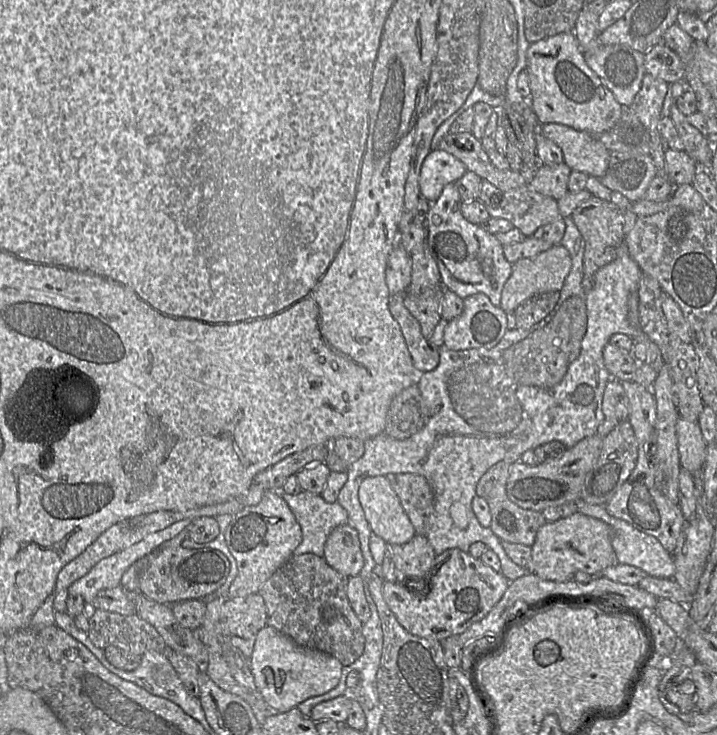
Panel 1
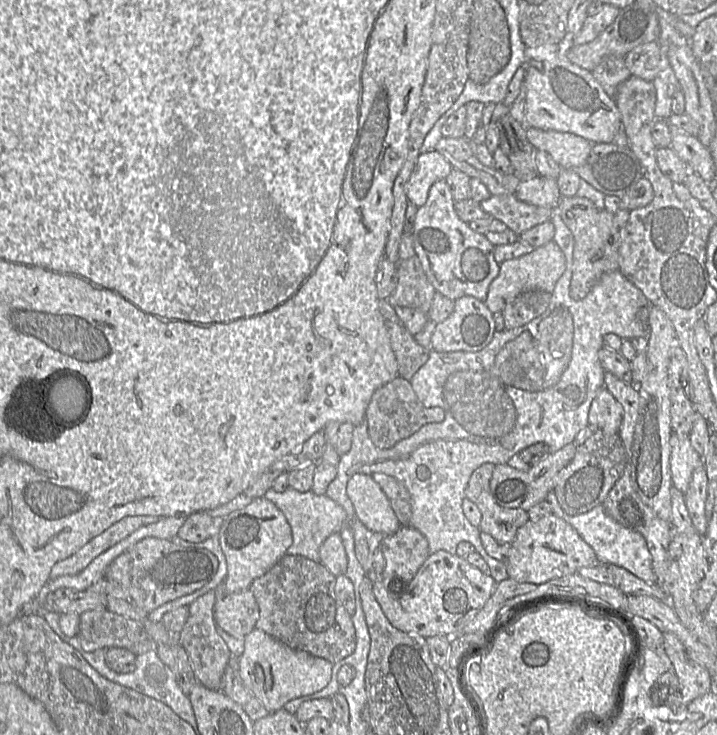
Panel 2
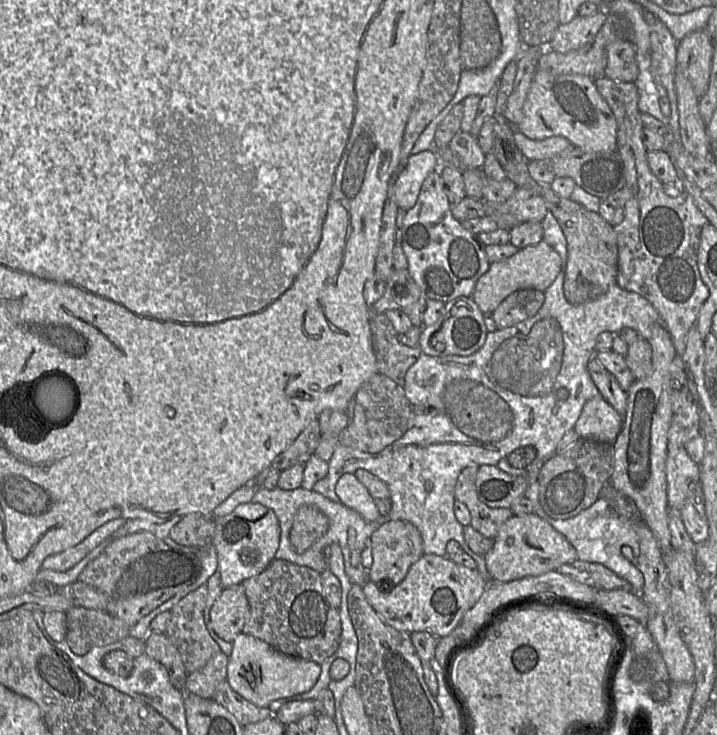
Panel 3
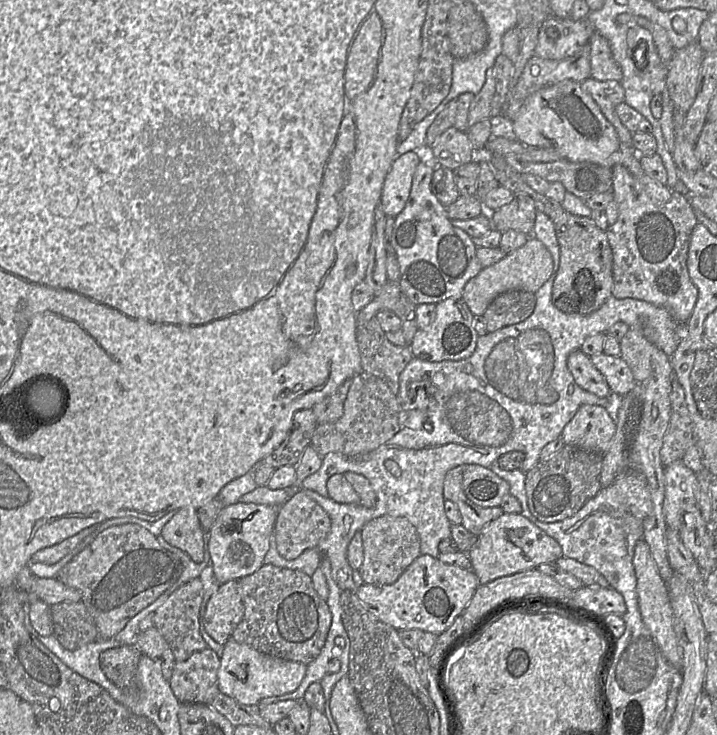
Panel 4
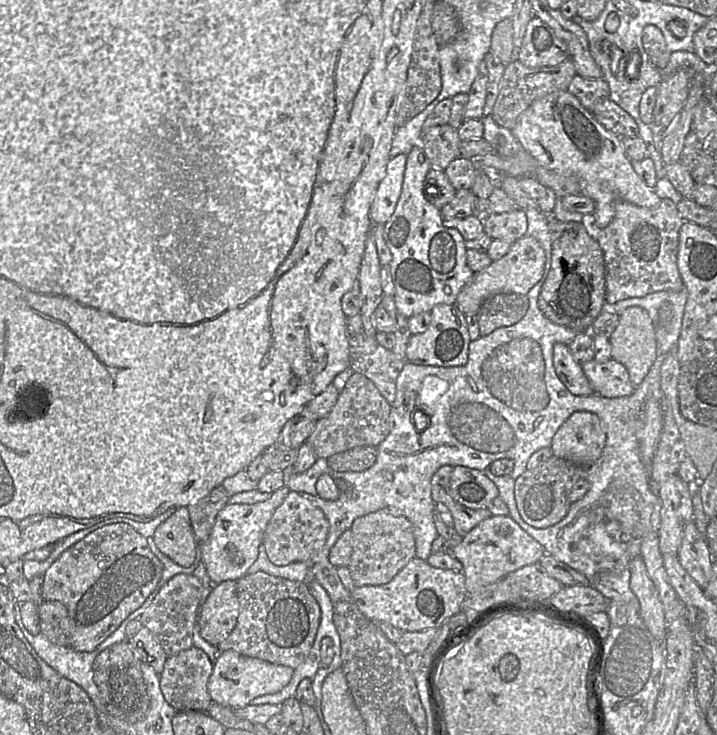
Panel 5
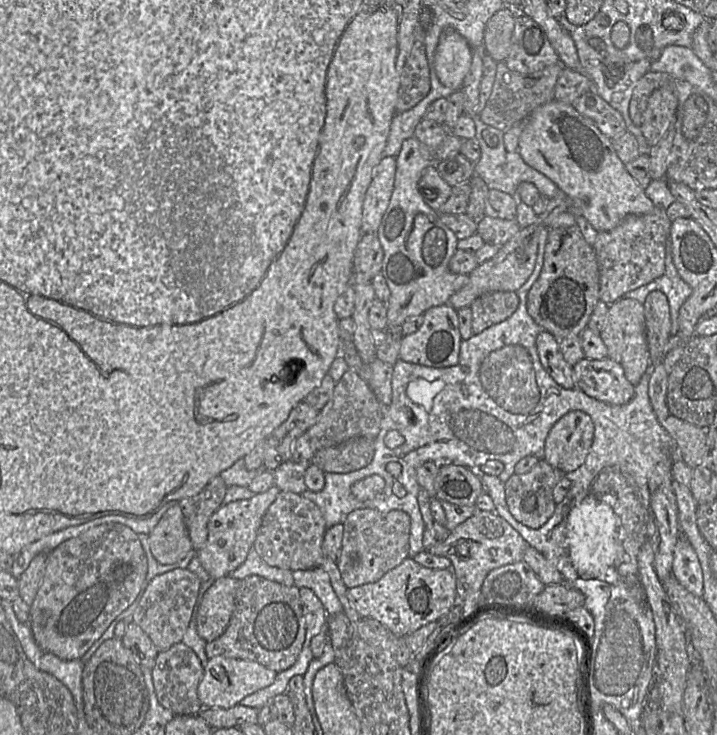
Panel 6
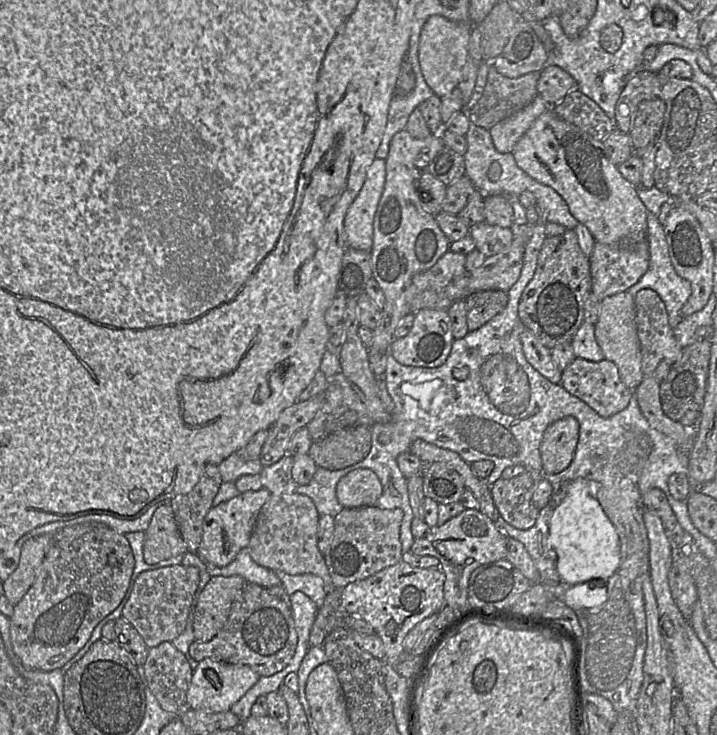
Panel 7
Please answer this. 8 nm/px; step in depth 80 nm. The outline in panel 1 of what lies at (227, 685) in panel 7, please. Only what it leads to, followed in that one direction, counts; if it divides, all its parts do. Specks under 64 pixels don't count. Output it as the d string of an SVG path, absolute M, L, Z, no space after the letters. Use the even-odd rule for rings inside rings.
M273 627L262 628L253 639L254 649L249 665L255 688L276 712L287 712L311 697L327 693L341 679L343 665L337 658L300 646Z

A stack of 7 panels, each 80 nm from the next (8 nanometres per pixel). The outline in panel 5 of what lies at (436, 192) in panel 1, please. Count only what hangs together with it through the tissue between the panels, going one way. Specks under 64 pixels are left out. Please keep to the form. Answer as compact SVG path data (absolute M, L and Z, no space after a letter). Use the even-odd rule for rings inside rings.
M406 154L391 157L386 175L379 183L370 207L370 220L373 225L384 225L392 216L402 191Z

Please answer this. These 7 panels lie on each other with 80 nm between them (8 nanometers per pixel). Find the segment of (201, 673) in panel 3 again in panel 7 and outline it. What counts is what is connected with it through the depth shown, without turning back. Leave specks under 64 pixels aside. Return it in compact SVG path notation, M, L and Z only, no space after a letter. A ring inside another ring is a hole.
M163 642L149 648L147 659L141 667L146 684L161 708L176 717L191 710L187 702L187 691L193 676L194 663L196 662L191 662L188 656L176 649L171 642Z

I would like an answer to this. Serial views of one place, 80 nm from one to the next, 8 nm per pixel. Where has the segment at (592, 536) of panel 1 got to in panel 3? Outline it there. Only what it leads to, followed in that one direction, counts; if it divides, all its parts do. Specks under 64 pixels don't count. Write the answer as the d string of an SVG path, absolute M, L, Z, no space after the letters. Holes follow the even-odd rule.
M536 514L513 515L502 524L493 541L493 547L483 556L493 581L509 582L539 576L578 560L575 548L566 537Z

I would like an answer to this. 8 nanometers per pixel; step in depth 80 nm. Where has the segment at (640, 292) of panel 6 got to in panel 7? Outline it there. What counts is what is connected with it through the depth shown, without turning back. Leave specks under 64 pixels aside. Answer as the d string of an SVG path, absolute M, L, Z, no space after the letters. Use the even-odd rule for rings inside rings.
M649 214L647 218L646 241L649 249L648 270L627 292L634 298L637 292L642 289L655 291L663 300L668 314L669 325L674 329L682 319L681 311L691 295L691 285L676 273L669 256L664 227L656 215L653 214Z

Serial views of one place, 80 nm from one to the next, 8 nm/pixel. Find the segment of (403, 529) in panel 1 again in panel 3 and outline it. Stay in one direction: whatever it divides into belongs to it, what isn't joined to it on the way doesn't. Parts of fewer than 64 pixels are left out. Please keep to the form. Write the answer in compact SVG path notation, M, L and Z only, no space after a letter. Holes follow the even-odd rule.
M353 473L343 474L336 483L335 492L339 497L341 503L357 513L359 513L366 521L383 523L388 520L383 518L377 508L374 499L369 494L367 488L355 477Z

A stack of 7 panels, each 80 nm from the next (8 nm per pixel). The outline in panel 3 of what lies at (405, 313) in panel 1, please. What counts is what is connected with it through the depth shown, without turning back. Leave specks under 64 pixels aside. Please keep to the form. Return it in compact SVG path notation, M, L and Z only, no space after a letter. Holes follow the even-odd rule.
M372 313L369 322L378 373L403 385L407 370L423 354L421 349L400 343L385 313Z

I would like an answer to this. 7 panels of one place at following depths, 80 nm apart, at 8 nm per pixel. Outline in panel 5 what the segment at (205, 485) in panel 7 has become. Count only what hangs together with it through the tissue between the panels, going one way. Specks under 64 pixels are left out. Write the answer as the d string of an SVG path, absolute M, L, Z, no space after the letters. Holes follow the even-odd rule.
M223 485L214 488L206 497L189 505L191 526L198 545L209 537L219 511L228 503L228 494Z

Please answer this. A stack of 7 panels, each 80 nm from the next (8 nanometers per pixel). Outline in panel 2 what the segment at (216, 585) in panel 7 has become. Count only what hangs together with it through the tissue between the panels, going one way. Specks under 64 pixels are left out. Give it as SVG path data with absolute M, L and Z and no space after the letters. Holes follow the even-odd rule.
M249 590L224 594L214 607L217 627L236 638L244 638L255 629L259 607Z

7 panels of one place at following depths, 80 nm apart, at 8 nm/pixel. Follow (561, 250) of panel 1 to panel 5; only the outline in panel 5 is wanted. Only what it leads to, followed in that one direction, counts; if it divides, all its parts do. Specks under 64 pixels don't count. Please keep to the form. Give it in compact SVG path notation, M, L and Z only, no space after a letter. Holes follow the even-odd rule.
M526 234L512 243L506 255L475 273L473 279L458 293L455 304L465 315L476 315L483 302L494 294L526 295L541 280L545 271L545 262L546 257L542 246L535 238Z

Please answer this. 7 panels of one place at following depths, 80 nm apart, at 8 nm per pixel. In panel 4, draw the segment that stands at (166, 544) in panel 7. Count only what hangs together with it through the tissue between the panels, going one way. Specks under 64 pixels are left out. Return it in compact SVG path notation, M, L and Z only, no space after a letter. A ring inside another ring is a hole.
M196 509L177 510L164 525L160 536L170 546L185 552L196 563L206 561L210 564L206 548L207 532L201 527Z

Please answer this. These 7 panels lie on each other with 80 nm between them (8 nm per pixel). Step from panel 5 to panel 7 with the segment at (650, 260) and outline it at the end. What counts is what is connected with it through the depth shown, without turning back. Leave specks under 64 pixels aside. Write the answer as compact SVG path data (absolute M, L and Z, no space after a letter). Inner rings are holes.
M625 240L614 244L597 243L590 255L591 293L598 300L625 292L647 272L649 267L649 249L647 241Z

